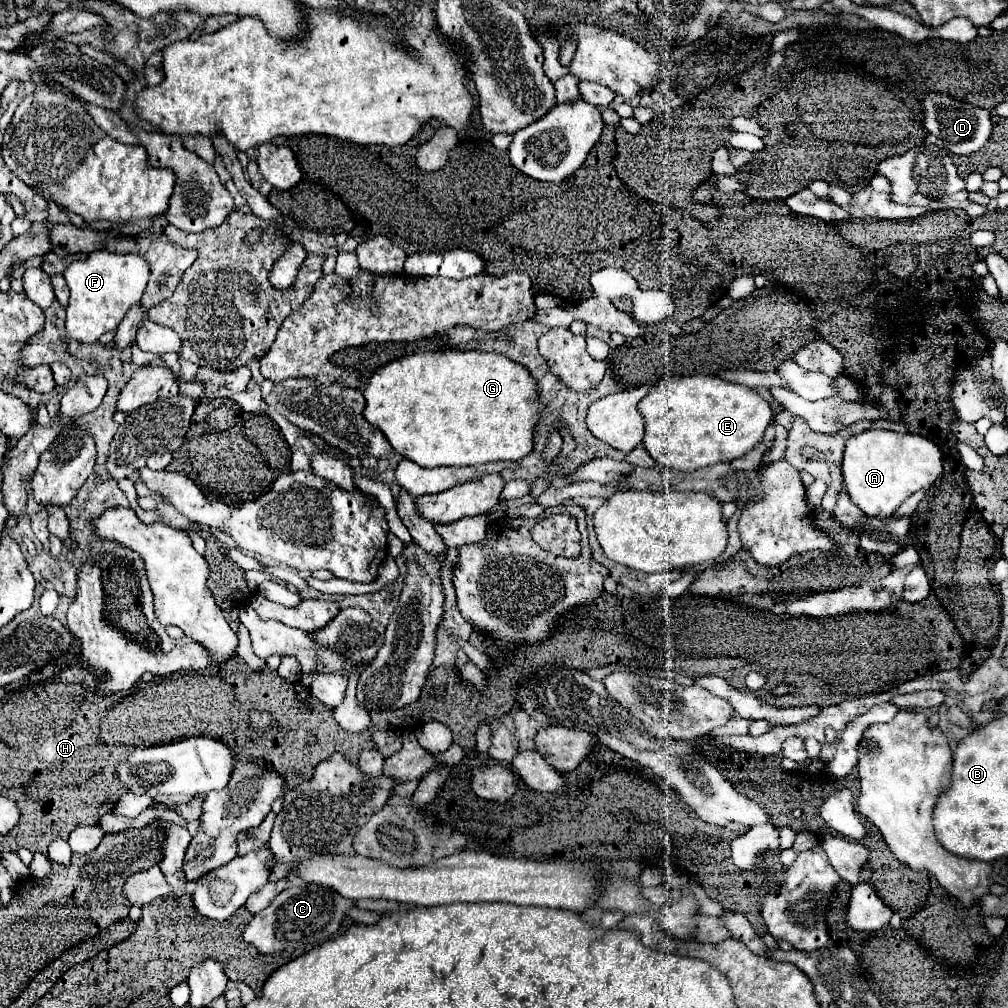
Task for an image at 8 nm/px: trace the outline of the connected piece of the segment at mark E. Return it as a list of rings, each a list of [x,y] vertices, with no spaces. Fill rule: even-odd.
[[[693,376],[657,384],[639,402],[645,420],[643,446],[665,468],[693,472],[717,462],[733,462],[753,450],[773,420],[773,410],[753,388],[715,376]]]

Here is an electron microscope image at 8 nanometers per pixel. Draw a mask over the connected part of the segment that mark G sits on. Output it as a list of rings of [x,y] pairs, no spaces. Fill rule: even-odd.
[[[481,350],[417,352],[381,366],[365,384],[365,418],[383,432],[391,448],[421,466],[475,466],[495,460],[521,460],[533,450],[533,428],[541,402],[529,370],[503,354]]]

